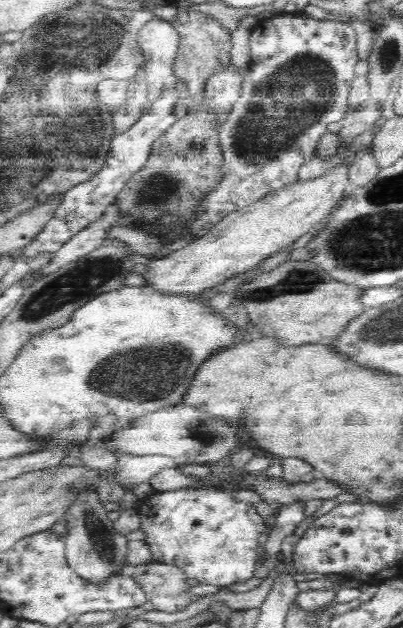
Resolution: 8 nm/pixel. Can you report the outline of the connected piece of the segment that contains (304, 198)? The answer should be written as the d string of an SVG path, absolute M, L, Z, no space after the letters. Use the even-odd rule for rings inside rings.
M349 149L345 150L346 161L331 168L317 178L297 180L283 188L271 190L267 196L229 212L211 226L207 234L196 237L182 249L154 261L144 274L148 286L154 286L173 294L193 294L212 291L226 280L255 270L257 266L307 234L329 216L333 207L351 187L347 162Z

